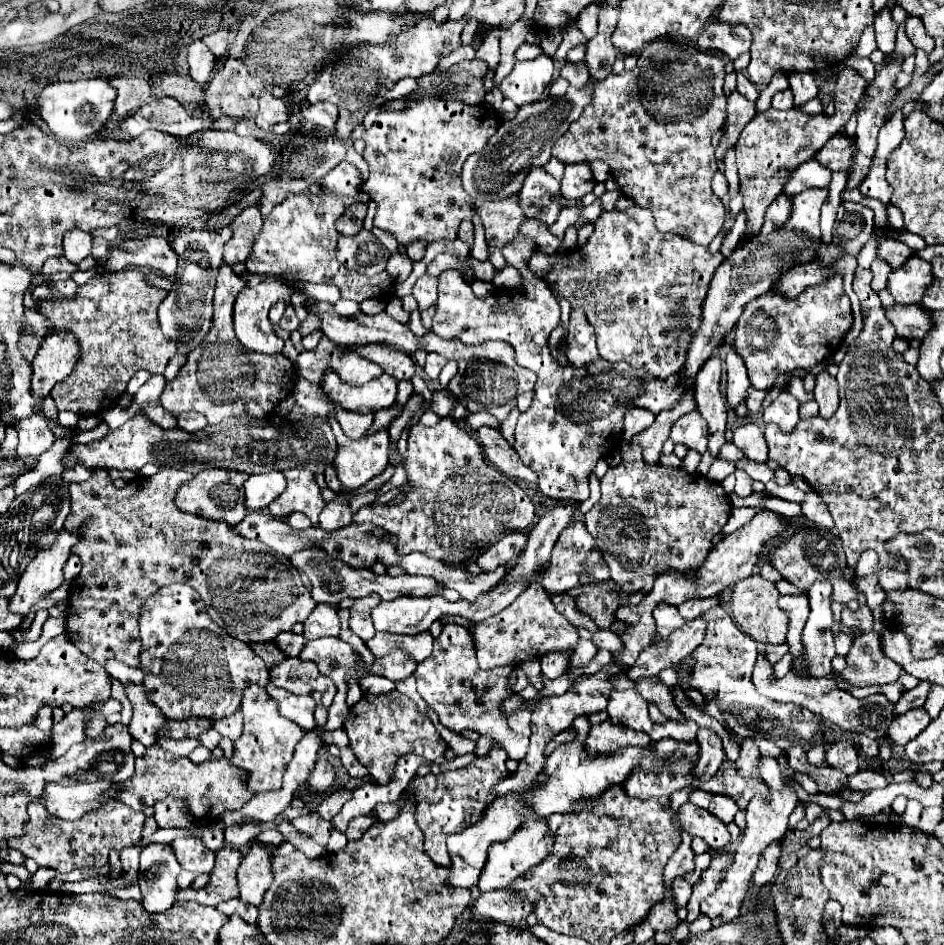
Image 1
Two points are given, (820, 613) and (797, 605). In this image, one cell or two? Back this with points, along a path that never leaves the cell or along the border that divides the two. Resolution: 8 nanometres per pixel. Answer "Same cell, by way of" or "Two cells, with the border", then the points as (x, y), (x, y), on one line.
Two cells, with the border (802, 666), (799, 662), (799, 657), (803, 651), (802, 633), (810, 612), (809, 599), (805, 592)

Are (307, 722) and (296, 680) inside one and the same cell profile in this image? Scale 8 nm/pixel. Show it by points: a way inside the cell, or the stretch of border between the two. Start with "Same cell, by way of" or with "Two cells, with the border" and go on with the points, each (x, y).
Two cells, with the border (270, 683), (296, 695), (309, 695), (313, 697), (316, 702), (314, 718), (317, 727)

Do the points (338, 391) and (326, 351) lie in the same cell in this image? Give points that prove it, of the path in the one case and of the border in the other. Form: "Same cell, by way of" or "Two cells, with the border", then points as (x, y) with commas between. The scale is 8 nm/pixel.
Two cells, with the border (320, 385), (324, 371), (328, 369), (335, 370), (342, 378), (342, 381), (353, 386), (364, 386), (367, 382), (380, 378), (381, 374), (384, 373)

